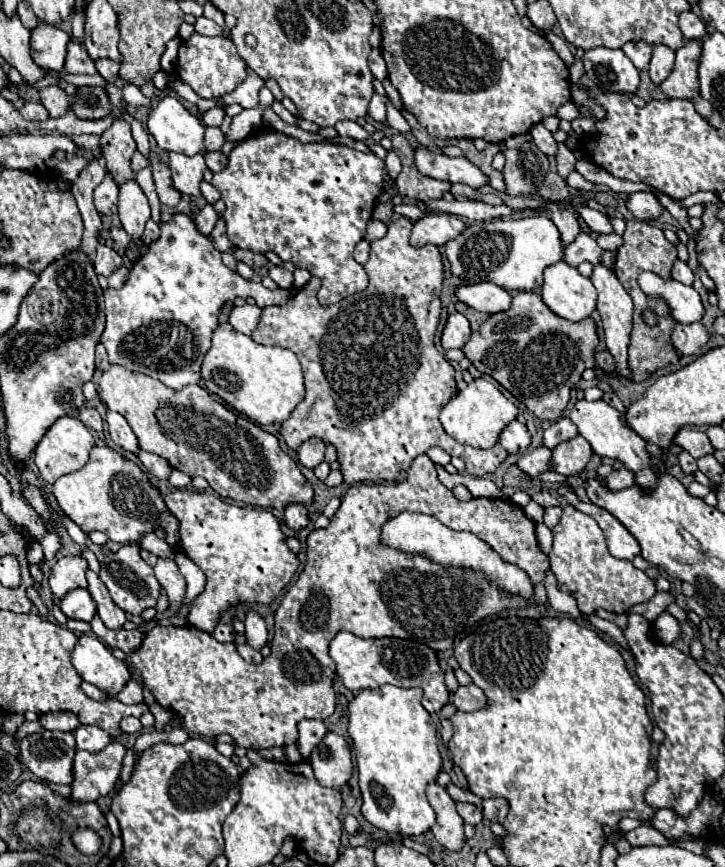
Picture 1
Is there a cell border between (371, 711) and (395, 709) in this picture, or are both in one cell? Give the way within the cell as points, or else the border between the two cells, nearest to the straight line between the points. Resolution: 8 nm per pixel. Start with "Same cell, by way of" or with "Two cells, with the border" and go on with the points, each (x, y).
Same cell, by way of (383, 714)

